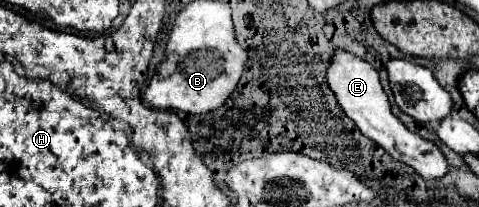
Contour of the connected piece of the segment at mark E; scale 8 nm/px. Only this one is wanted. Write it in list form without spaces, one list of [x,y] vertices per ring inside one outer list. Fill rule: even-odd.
[[[337,49],[331,65],[327,67],[327,83],[333,89],[337,103],[355,121],[355,125],[361,129],[361,133],[365,137],[369,137],[371,141],[375,141],[377,145],[381,145],[393,159],[413,167],[423,179],[441,179],[449,173],[449,163],[447,163],[445,155],[441,153],[441,149],[433,141],[421,137],[419,133],[409,131],[391,113],[391,105],[381,87],[379,73],[367,61],[355,57],[353,53]]]

